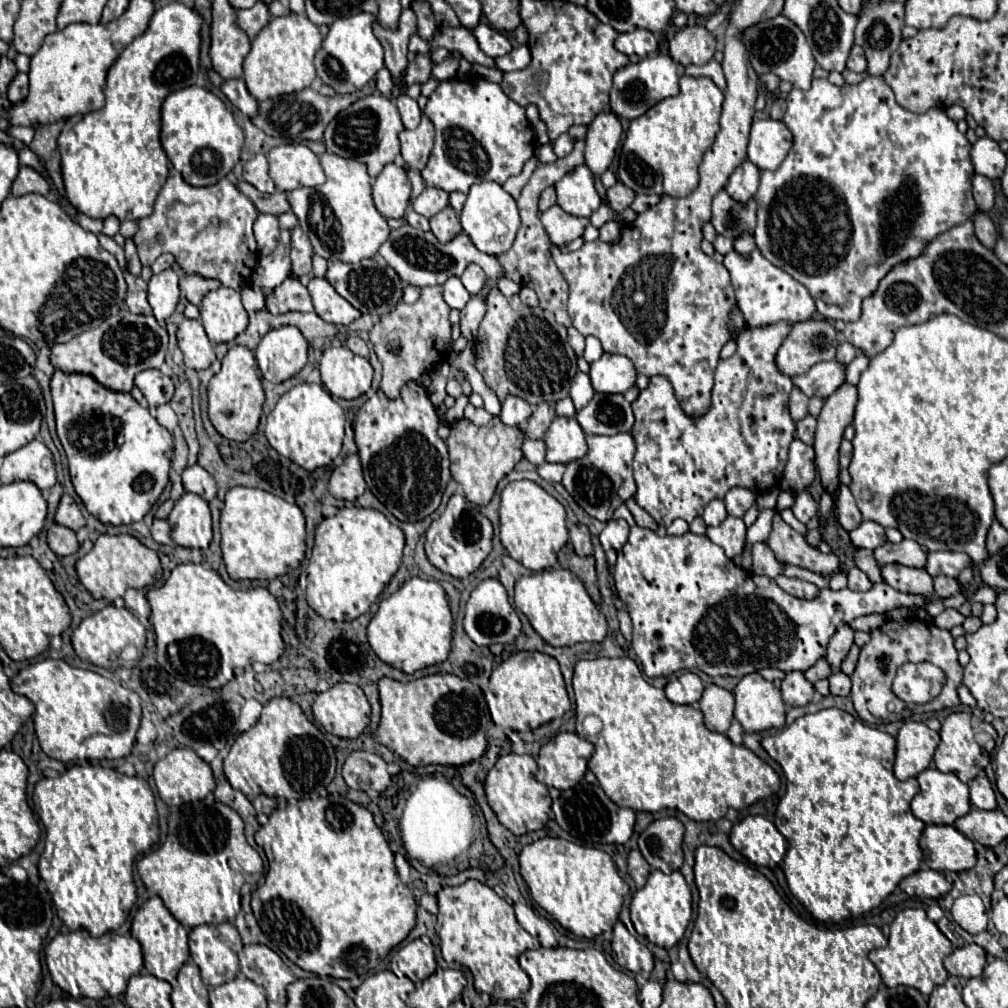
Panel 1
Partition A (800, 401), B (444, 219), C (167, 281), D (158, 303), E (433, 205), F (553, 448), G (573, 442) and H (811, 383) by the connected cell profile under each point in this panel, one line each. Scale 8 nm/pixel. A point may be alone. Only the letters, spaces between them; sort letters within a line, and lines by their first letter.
A
B
C D
E
F G
H

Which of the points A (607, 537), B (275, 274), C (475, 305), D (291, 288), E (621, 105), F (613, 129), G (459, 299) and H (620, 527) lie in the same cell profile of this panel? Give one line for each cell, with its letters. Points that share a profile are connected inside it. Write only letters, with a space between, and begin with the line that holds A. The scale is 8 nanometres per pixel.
A H
B
C
D
E
F
G

